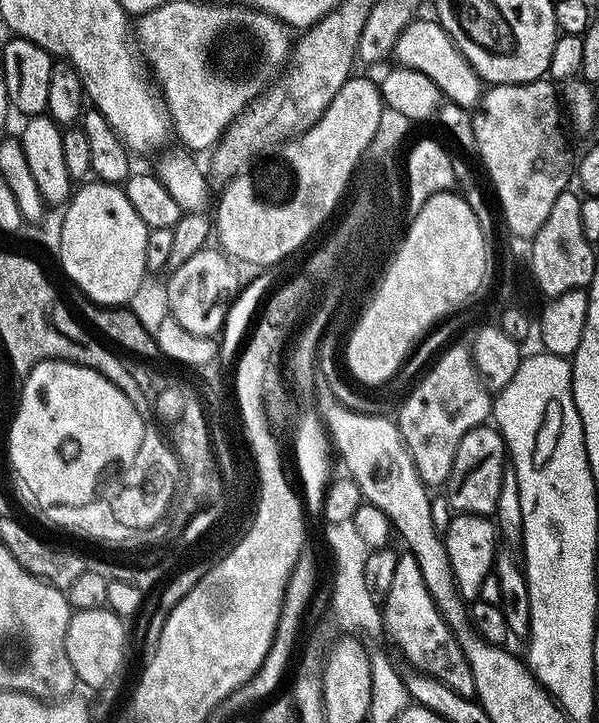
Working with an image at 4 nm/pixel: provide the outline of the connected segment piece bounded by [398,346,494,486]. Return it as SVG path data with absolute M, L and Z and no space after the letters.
M445 347L419 377L421 380L405 398L398 415L406 450L410 450L418 474L429 486L443 485L447 481L454 466L458 442L462 442L472 428L481 427L492 414L494 396L487 383L480 379L471 351L467 347L452 347Z

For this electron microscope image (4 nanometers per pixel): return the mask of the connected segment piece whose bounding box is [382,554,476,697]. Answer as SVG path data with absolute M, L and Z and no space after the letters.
M397 555L394 582L390 582L386 596L388 605L384 604L382 608L383 623L387 635L392 635L392 640L400 647L401 654L412 663L409 665L417 672L425 672L444 684L449 684L458 694L475 697L470 666L458 646L455 634L434 606L430 590L426 590L426 582L422 582L422 570L418 570L418 562L414 562L412 556Z

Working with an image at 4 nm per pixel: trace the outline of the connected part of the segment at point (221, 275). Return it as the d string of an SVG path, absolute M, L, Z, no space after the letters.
M205 246L198 250L182 266L172 270L166 280L170 315L186 326L190 334L199 336L215 337L221 331L232 303L242 289L241 269L223 251L213 248Z

